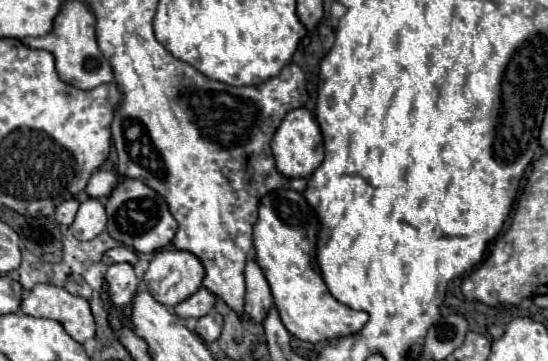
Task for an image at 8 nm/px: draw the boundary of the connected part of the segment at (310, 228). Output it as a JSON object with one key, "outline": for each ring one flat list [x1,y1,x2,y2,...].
{"outline":[[280,188,266,194,260,200,258,222,254,226,256,260,264,270,264,276,274,296,274,304,288,332,312,344,332,342,336,338,356,334,368,322,366,312,358,312,344,306,326,288,322,272,316,264,318,232,320,232,318,214,304,200,300,192,292,188]]}

